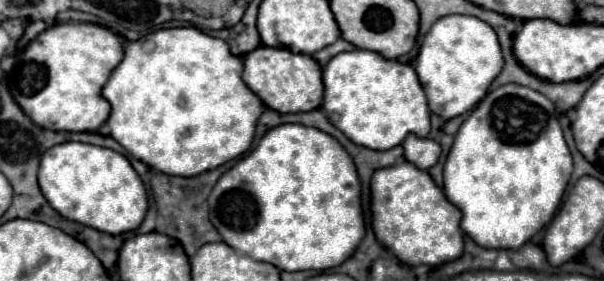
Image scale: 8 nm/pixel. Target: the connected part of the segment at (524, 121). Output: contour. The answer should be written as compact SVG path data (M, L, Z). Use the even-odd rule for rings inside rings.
M508 83L490 91L460 125L444 165L444 195L462 213L460 227L480 247L518 249L552 221L572 175L572 155L564 141L554 103L542 93Z

